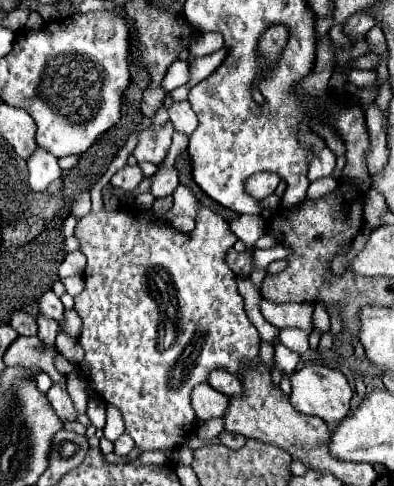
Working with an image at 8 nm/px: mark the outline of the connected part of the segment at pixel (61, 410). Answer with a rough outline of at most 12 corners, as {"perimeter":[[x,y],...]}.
{"perimeter":[[66,380],[52,384],[48,400],[62,422],[76,420]]}

